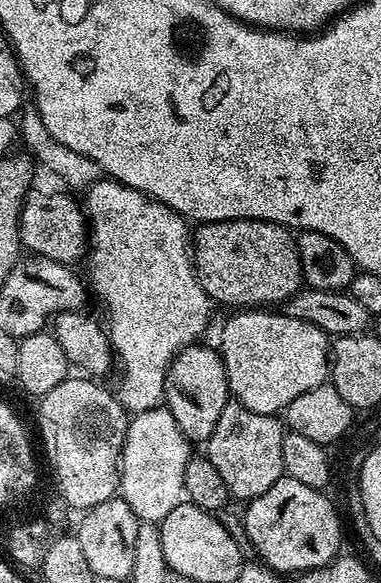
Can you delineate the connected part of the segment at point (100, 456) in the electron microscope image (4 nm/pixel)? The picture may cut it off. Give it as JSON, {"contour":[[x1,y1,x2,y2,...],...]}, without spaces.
{"contour":[[68,376,53,392,38,399,39,434,59,485,58,497,78,512,105,504,105,500,116,497,119,490,129,414,112,391,110,394,99,385,103,384,87,376]]}

